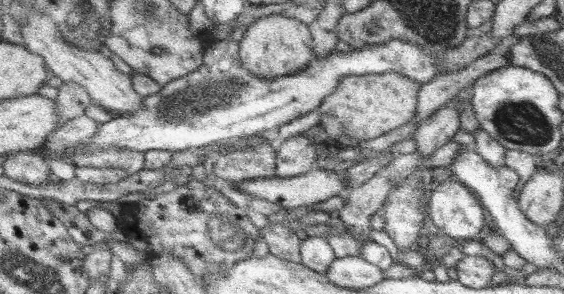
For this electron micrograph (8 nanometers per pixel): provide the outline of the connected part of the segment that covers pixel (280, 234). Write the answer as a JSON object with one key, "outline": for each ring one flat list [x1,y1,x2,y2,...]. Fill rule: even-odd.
{"outline":[[270,223,262,229,270,252,285,260,303,262,302,244,297,231,284,224]]}

